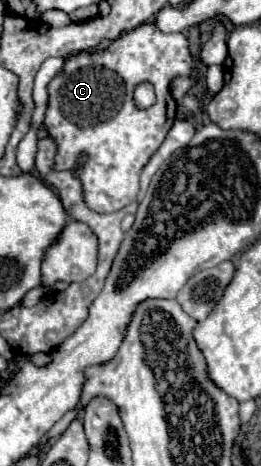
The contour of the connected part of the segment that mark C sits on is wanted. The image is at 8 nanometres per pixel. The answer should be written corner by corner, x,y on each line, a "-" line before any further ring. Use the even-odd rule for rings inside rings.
141,24
139,28
135,28
135,30
131,30
131,32
125,32
123,36
119,36
117,40
113,40
105,50
81,52
81,54
77,54
77,56
67,58
65,64
63,64
63,68
61,68
61,72
49,82
49,90
47,90
47,92
49,92
49,104
47,104
47,110
45,110
43,126
47,128
47,134
49,134
49,136
55,140
55,144
57,144
57,154
55,154
55,160
53,160
53,168
55,168
55,170
73,170
73,168
75,168
75,162
77,162
77,156
79,156
81,152
87,152
89,160
87,160
87,164
81,168
79,178
81,178
81,182
83,182
85,202
87,202
87,206
89,206
91,210
95,210
95,212
115,212
115,210
121,210
123,206
127,206
129,202
135,200
137,190
139,190
139,174
141,174
141,168
147,164
147,160
153,156
153,152
163,144
163,140
165,140
169,128
171,128
173,122
175,122
177,102
173,100
173,96
171,96
171,92
169,92
169,82
171,82
175,76
189,76
189,72
192,71
192,66
193,57
189,50
189,40
187,40
183,34
163,34
163,32
159,32
153,24
-
141,82
153,84
155,94
157,94
157,102
155,102
153,106
145,108
145,110
143,110
143,108
137,108
137,104
135,104
135,100
133,100
133,90
135,90

